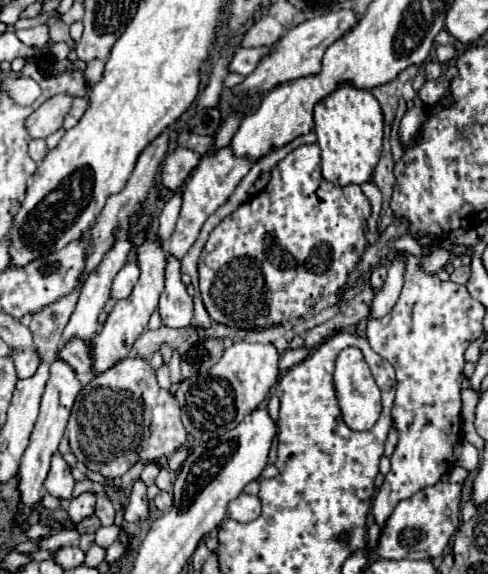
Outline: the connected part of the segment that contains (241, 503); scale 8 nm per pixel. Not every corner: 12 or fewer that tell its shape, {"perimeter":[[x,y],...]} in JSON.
{"perimeter":[[240,494],[228,504],[236,522],[252,522],[260,516],[258,496]]}

